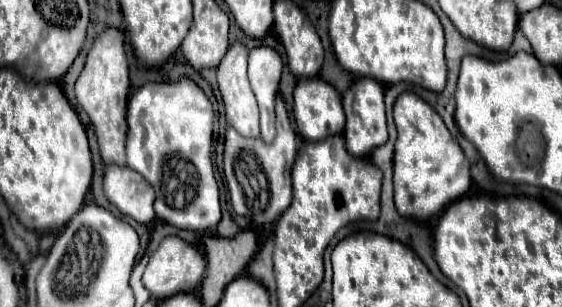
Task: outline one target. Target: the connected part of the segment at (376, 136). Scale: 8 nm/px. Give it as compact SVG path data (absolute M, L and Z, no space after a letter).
M359 78L343 94L343 108L347 114L347 126L345 126L343 138L347 142L347 152L355 158L369 156L371 150L383 146L389 138L387 118L385 118L385 102L383 102L385 94L383 92L385 92L385 88L379 82L375 82L373 78Z

